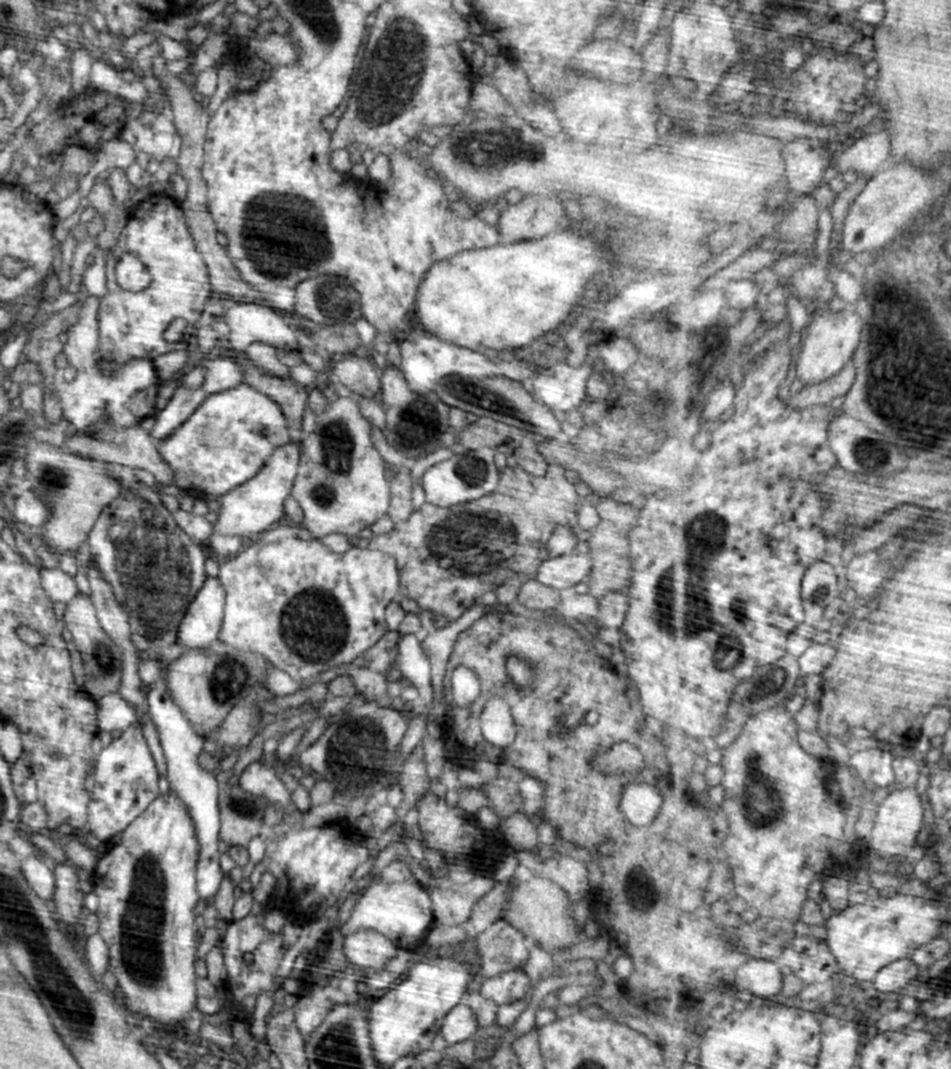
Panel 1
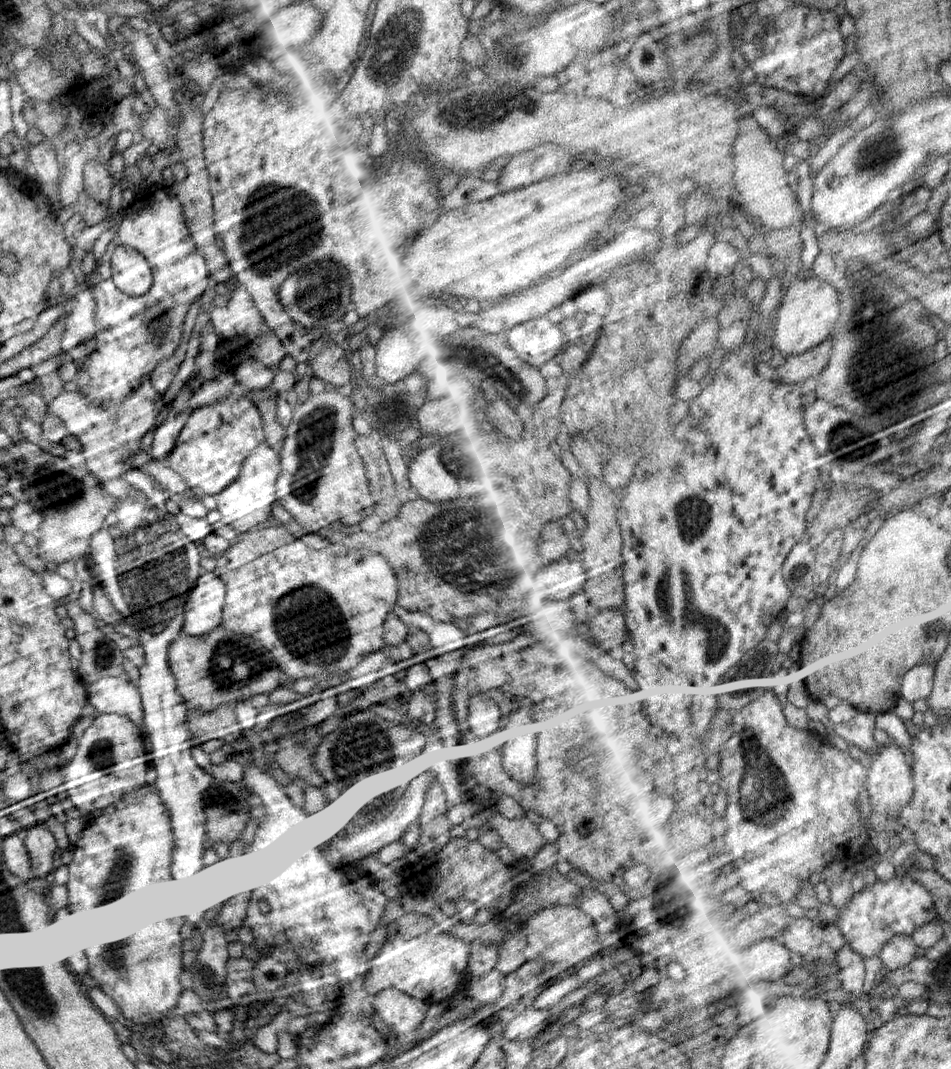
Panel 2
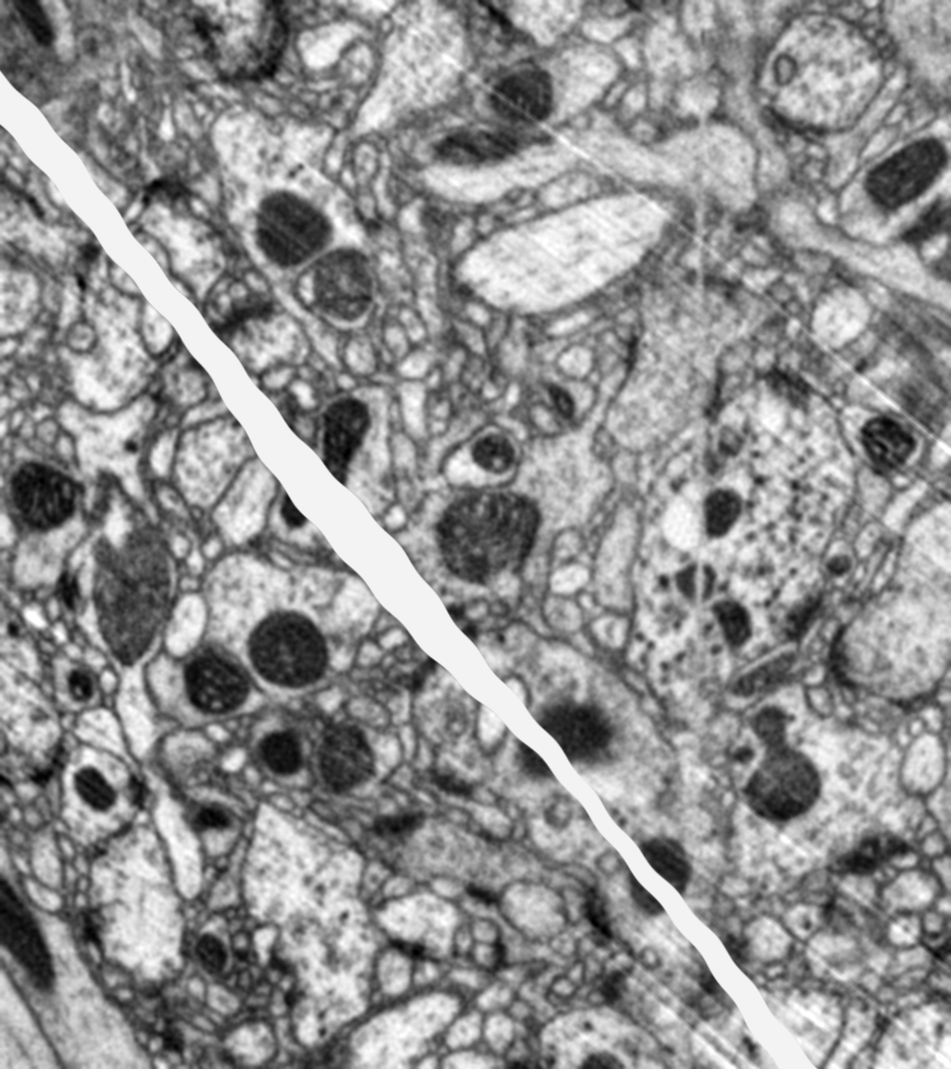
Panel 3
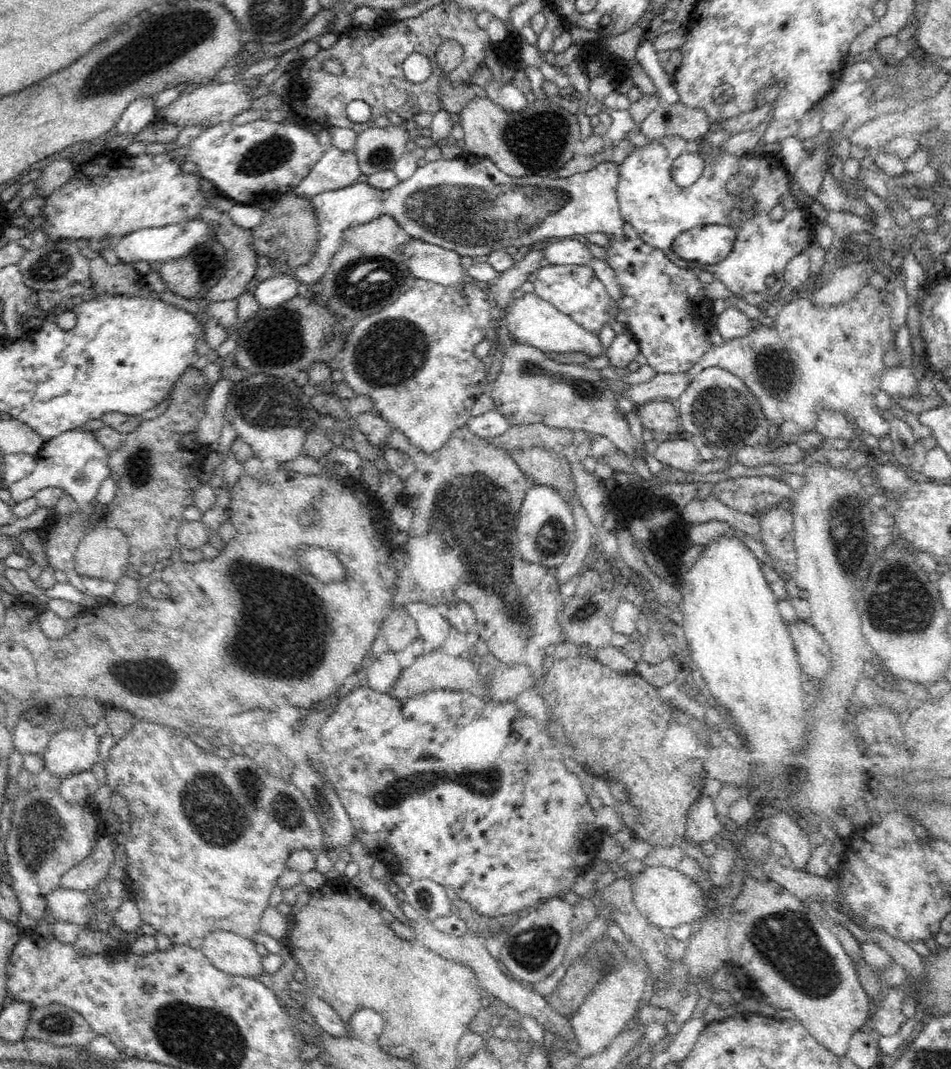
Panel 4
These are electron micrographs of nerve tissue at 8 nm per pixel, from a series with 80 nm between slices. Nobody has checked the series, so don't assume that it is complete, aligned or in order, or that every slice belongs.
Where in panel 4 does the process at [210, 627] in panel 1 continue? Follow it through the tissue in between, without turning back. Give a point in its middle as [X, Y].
[437, 264]

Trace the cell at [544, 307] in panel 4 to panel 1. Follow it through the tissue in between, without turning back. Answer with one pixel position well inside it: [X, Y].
[249, 509]

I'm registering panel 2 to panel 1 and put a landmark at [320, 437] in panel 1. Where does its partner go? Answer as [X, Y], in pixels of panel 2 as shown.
[298, 436]

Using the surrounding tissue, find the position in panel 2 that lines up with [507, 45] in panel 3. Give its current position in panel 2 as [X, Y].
[493, 9]

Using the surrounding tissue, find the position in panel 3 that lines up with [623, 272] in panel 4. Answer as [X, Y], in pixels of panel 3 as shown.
[185, 408]

